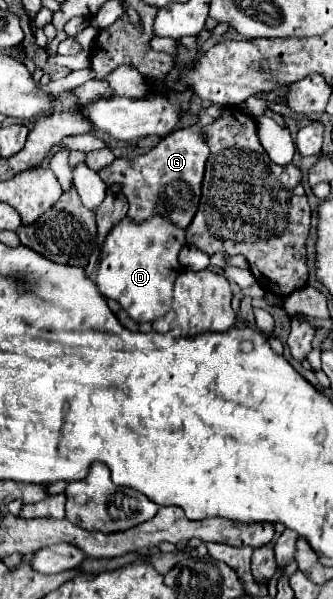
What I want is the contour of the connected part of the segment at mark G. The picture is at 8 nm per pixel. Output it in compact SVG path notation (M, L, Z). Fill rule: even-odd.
M193 124L183 130L175 130L165 136L151 152L137 158L115 158L113 164L99 170L99 176L111 184L121 184L123 194L129 200L129 214L139 222L149 218L153 212L163 212L177 222L177 226L189 226L193 220L199 198L201 182L205 174L205 162L209 158L209 146L205 142L205 132L201 124ZM185 184L185 186L183 186Z

